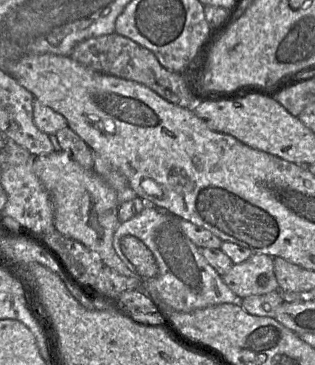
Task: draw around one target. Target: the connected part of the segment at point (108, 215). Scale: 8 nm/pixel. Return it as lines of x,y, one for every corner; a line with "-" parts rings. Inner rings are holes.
64,151
36,156
33,171
51,197
55,229
96,252
107,266
119,274
137,277
136,272
127,268
113,247
113,234
120,223
118,220
119,201
115,190
93,169
83,168

